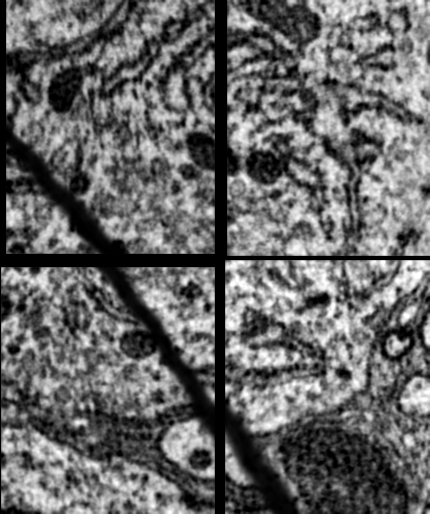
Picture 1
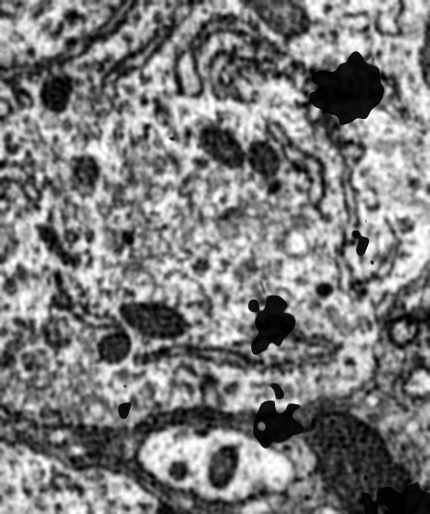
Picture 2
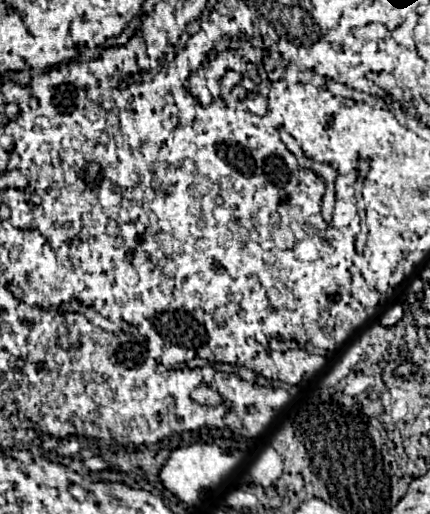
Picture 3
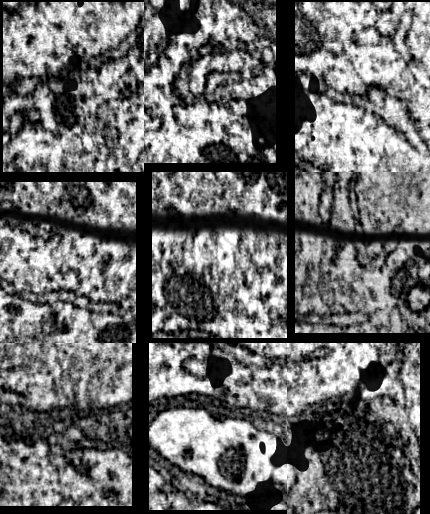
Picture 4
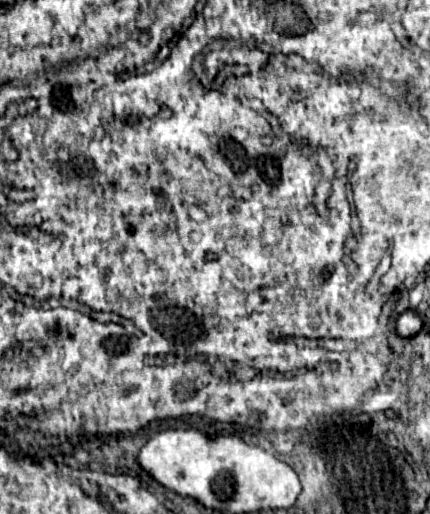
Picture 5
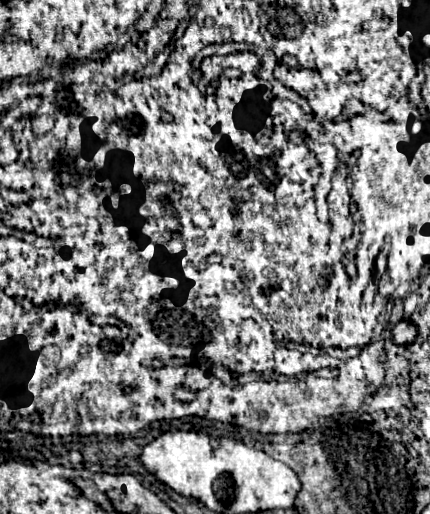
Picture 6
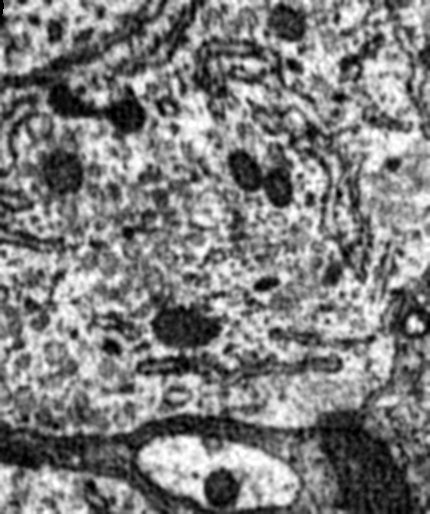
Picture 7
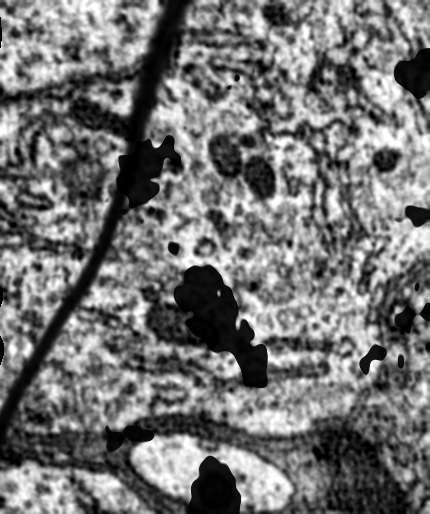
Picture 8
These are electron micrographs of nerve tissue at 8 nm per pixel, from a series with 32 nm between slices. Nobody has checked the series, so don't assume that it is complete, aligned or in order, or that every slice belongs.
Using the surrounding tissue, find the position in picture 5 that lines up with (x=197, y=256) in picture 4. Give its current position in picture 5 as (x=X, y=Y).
(x=179, y=290)

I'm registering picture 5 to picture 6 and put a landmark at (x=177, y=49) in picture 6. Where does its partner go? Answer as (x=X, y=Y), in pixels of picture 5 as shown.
(x=182, y=44)

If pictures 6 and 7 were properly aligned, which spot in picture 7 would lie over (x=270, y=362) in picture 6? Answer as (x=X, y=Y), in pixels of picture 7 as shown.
(x=264, y=350)

